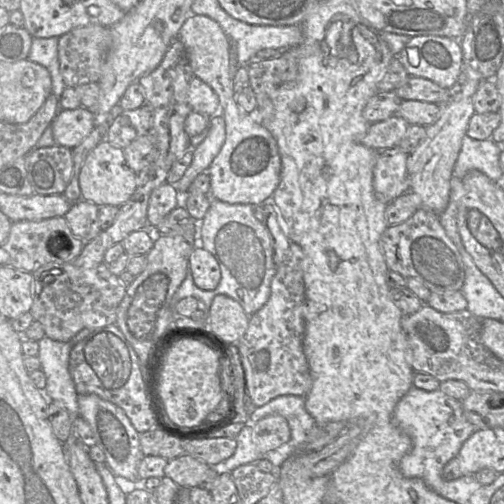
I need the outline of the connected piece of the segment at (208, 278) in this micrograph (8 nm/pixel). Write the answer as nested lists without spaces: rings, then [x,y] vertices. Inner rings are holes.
[[[201,246],[195,247],[189,256],[189,271],[195,285],[202,290],[214,290],[221,280],[217,260]]]

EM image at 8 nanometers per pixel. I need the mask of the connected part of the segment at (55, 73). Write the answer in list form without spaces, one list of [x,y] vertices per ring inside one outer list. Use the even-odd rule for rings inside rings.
[[[33,38],[27,59],[44,66],[51,77],[52,94],[60,97],[66,88],[59,71],[58,38]]]

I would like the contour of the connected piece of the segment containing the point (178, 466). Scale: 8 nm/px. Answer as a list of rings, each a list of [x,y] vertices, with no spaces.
[[[182,455],[168,460],[164,474],[180,487],[196,487],[204,480],[209,468],[208,464],[190,455]]]

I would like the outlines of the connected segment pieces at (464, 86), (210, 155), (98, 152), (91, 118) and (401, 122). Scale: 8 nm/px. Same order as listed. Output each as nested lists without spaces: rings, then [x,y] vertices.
[[[462,65],[456,83],[446,91],[446,96],[437,105],[440,116],[436,122],[426,126],[426,135],[422,142],[407,158],[406,166],[409,178],[409,191],[421,198],[421,207],[438,216],[449,202],[451,177],[457,161],[462,140],[467,133],[471,117],[474,115],[474,96],[482,80],[480,75],[469,66]]]
[[[221,114],[210,117],[206,138],[193,149],[193,159],[180,180],[170,183],[184,195],[193,180],[202,172],[207,172],[210,164],[219,153],[226,138],[225,120]]]
[[[102,140],[86,157],[79,174],[81,199],[97,206],[120,207],[126,203],[136,189],[137,173],[125,164],[123,149]]]
[[[60,109],[51,122],[55,143],[69,149],[78,146],[97,125],[97,118],[91,109]]]
[[[400,116],[370,124],[362,139],[362,144],[376,151],[393,148],[398,145],[410,124]]]

